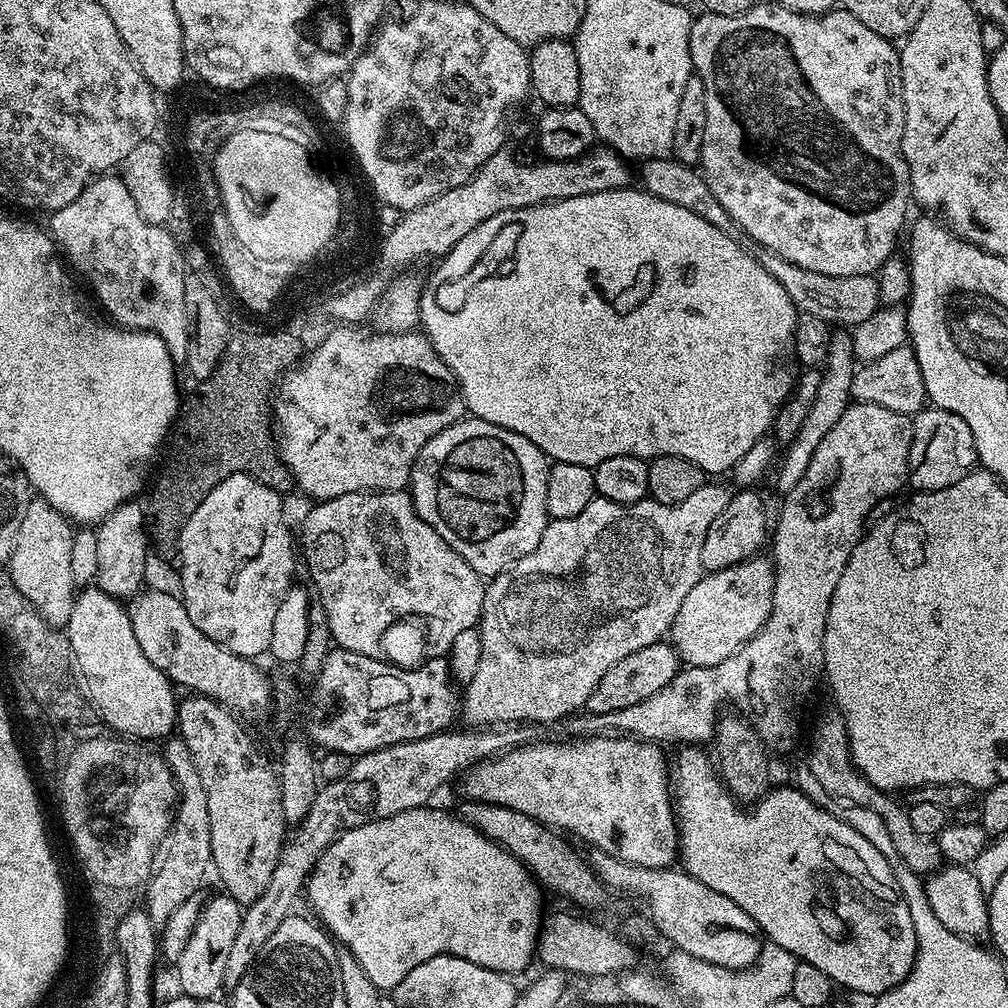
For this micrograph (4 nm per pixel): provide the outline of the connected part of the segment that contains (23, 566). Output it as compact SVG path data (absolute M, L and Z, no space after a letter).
M29 499L22 522L18 522L18 534L12 543L12 557L7 562L6 572L23 597L33 604L33 610L48 625L67 625L72 601L78 595L78 585L70 574L70 542L73 535L73 525L61 512L42 499Z

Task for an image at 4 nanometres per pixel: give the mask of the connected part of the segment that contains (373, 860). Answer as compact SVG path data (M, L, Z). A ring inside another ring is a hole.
M432 807L406 810L390 818L375 820L366 826L346 830L316 860L316 865L312 867L312 875L306 881L306 900L308 896L313 910L317 912L315 915L319 923L361 963L366 977L370 978L374 986L380 990L393 990L402 982L402 978L410 973L410 970L439 955L456 955L458 958L466 959L467 962L472 962L475 966L485 967L486 970L513 974L512 972L522 971L531 960L534 960L538 952L542 917L545 912L544 900L540 897L542 888L536 877L515 854L508 852L499 842L484 836L474 826L467 824L455 811L443 812L440 808Z

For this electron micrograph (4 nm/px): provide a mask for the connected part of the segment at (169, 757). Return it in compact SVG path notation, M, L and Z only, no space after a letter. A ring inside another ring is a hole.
M168 738L163 744L162 755L168 763L168 769L172 771L172 777L176 780L178 803L172 825L168 827L168 833L156 847L152 875L146 884L146 896L148 894L146 911L150 922L157 930L162 930L166 922L170 922L174 910L178 910L178 906L182 906L186 898L201 891L200 883L203 882L204 875L210 872L212 862L210 806L206 802L208 792L202 786L202 778L194 766L186 742L179 738Z

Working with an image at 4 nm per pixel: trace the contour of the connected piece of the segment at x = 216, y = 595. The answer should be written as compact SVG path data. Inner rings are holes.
M244 472L230 474L206 498L202 506L190 514L180 531L178 545L178 569L181 578L181 592L186 610L194 626L214 642L229 648L234 654L249 658L265 655L270 646L270 633L274 617L286 590L293 587L292 575L298 564L298 550L292 546L292 532L284 521L284 504L281 493L262 486L254 477Z

